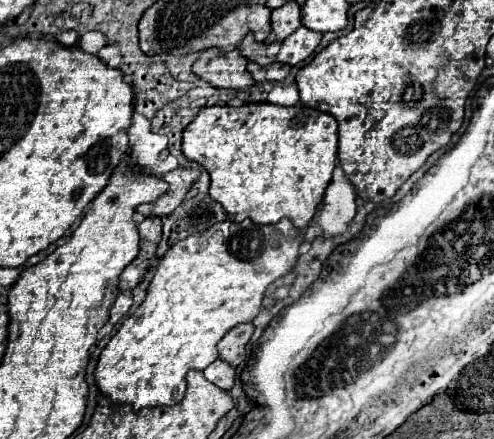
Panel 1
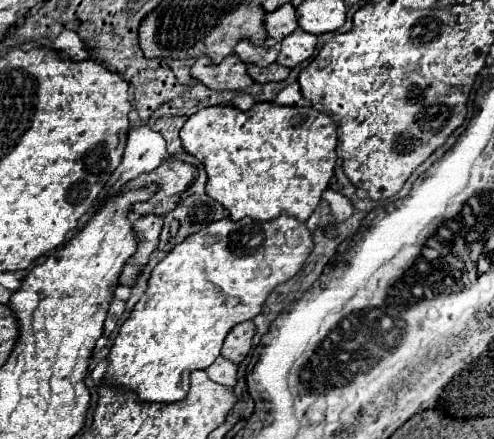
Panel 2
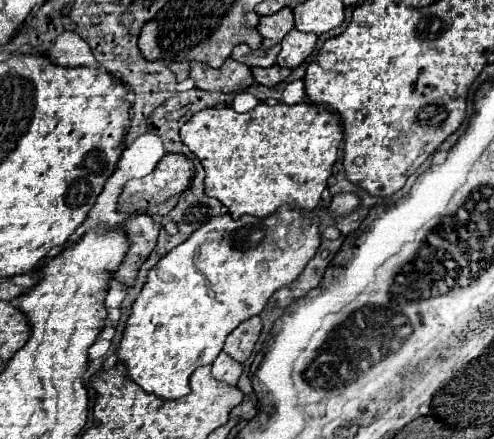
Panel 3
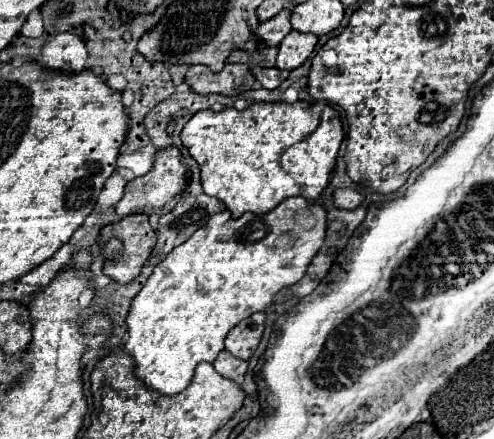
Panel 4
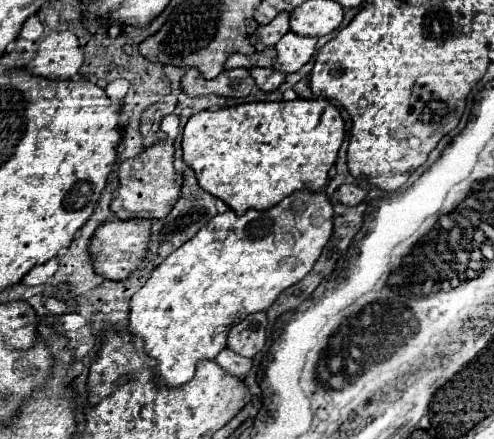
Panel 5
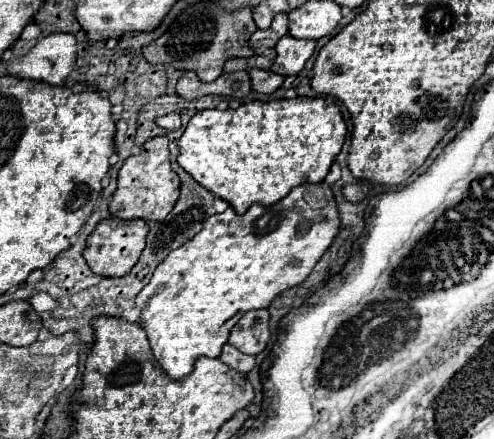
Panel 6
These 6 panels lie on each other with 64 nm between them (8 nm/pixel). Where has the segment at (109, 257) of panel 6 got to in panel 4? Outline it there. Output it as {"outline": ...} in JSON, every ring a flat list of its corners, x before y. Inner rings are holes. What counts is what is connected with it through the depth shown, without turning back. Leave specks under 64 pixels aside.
{"outline":[[132,214,120,222,104,226,100,230,98,244,104,244,110,238,118,238,122,242,122,250,116,260,104,262,102,272,120,284,128,284,140,274,140,268,148,260,156,242,156,232,152,230,148,216]]}

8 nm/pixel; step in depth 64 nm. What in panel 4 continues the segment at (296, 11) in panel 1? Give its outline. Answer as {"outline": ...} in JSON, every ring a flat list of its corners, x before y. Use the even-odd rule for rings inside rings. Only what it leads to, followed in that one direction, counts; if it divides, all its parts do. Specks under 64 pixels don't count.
{"outline":[[282,10,278,16,274,16,272,20,268,22,260,22,258,30,256,30,256,36,258,36,259,50,263,49,264,42,266,46,278,46,280,40,292,30,290,26,290,10]]}

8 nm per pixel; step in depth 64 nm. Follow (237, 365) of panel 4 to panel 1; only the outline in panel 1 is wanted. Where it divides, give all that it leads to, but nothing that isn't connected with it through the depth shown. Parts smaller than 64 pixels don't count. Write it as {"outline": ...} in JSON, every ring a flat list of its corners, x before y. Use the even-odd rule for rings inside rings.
{"outline":[[214,360,206,370,204,370,204,376,214,382,218,388,222,390,230,390,234,386,234,376,236,376,236,370,234,366,226,364,224,360]]}

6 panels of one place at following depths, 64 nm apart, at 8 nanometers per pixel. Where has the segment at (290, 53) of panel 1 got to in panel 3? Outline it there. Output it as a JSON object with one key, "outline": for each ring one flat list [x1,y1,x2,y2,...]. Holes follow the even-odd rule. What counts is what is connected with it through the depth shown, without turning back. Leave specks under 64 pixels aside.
{"outline":[[290,30,282,40,282,50,278,54,278,66,282,68,296,68,300,66,316,46,316,34,304,34,300,30]]}

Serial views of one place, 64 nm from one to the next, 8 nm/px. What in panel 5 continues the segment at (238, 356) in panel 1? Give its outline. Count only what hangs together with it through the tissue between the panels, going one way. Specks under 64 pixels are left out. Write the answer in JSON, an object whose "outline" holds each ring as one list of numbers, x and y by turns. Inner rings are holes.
{"outline":[[266,312,248,314,240,324,232,326,228,334,228,348,238,352,240,356,252,358,266,344]]}

